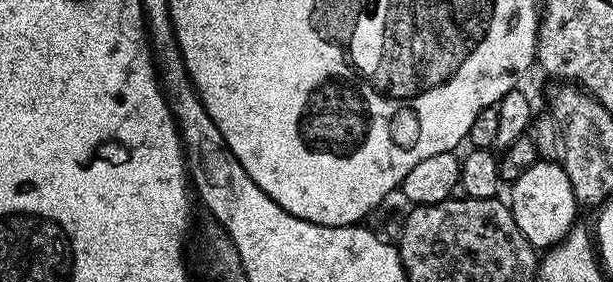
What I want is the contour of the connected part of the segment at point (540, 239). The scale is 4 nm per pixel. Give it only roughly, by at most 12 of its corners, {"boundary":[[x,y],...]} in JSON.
{"boundary":[[535,162],[510,183],[517,228],[550,248],[576,225],[562,165]]}

